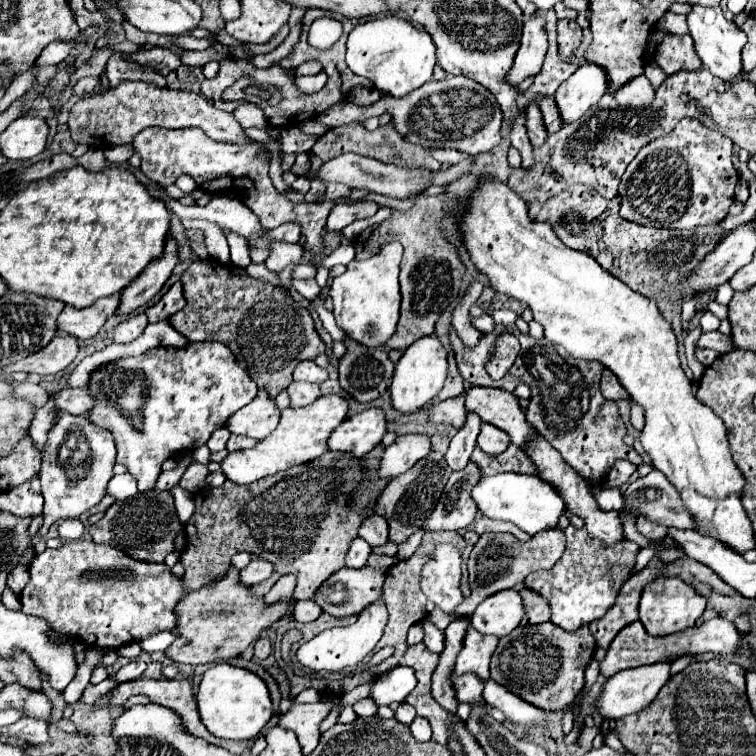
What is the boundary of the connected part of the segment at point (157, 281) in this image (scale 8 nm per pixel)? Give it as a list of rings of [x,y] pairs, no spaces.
[[[167,236],[167,252],[163,252],[163,260],[155,260],[155,264],[143,270],[143,276],[139,276],[139,280],[133,280],[123,290],[117,312],[121,314],[133,312],[135,308],[151,300],[161,290],[161,286],[167,282],[177,262],[179,262],[179,244],[173,236]]]

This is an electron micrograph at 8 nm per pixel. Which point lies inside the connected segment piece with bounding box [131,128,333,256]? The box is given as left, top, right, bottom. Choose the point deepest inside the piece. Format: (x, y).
(165, 154)

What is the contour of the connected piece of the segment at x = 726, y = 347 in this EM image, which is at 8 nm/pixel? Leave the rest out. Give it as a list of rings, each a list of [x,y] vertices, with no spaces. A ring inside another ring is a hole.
[[[715,330],[715,332],[705,332],[705,334],[699,338],[697,346],[699,346],[699,348],[711,348],[711,350],[717,350],[719,354],[723,354],[723,352],[731,352],[731,350],[735,348],[731,336],[725,336],[725,334],[717,332],[717,330]]]

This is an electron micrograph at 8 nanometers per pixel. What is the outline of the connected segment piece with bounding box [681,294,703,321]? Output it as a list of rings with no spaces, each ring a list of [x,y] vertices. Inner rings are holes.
[[[703,294],[693,296],[689,298],[686,302],[684,302],[681,309],[681,318],[683,321],[690,321],[694,315],[696,310],[696,303],[698,300],[702,298]]]

